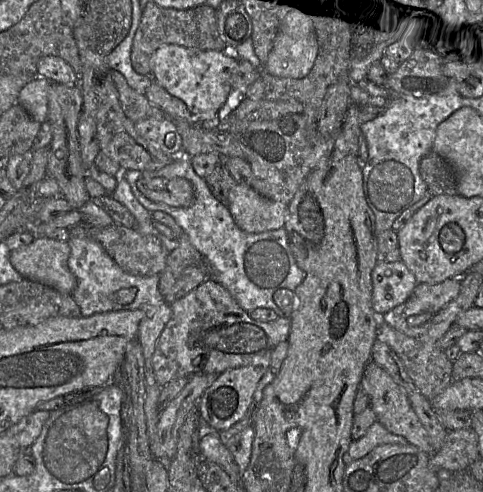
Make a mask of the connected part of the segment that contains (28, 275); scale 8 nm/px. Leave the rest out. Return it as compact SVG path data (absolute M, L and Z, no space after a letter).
M38 237L31 244L13 250L10 261L24 279L71 295L76 288L77 279L68 267L70 251L65 241Z

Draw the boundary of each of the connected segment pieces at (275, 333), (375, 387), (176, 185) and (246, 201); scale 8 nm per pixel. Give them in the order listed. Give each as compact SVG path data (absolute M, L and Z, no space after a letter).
M207 278L198 287L184 297L170 304L172 316L161 332L152 356L155 378L160 387L179 377L195 374L221 374L227 370L249 365L257 357L270 353L279 343L287 341L290 332L290 320L279 316L272 322L253 319L239 306L229 291L214 278Z
M371 360L364 370L359 386L362 386L366 392L369 398L369 406L374 411L377 421L389 432L404 437L409 444L429 455L434 453L428 433L413 410L405 391L381 366Z
M181 177L167 179L140 178L137 186L142 194L154 202L160 202L172 207L189 207L193 204L195 190L193 184Z
M235 183L231 188L228 208L237 226L254 234L284 227L289 213L287 204L265 198L243 183Z

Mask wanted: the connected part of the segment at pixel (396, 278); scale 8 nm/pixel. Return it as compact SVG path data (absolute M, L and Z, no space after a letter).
M378 261L372 271L372 308L380 317L404 303L418 284L402 261Z

